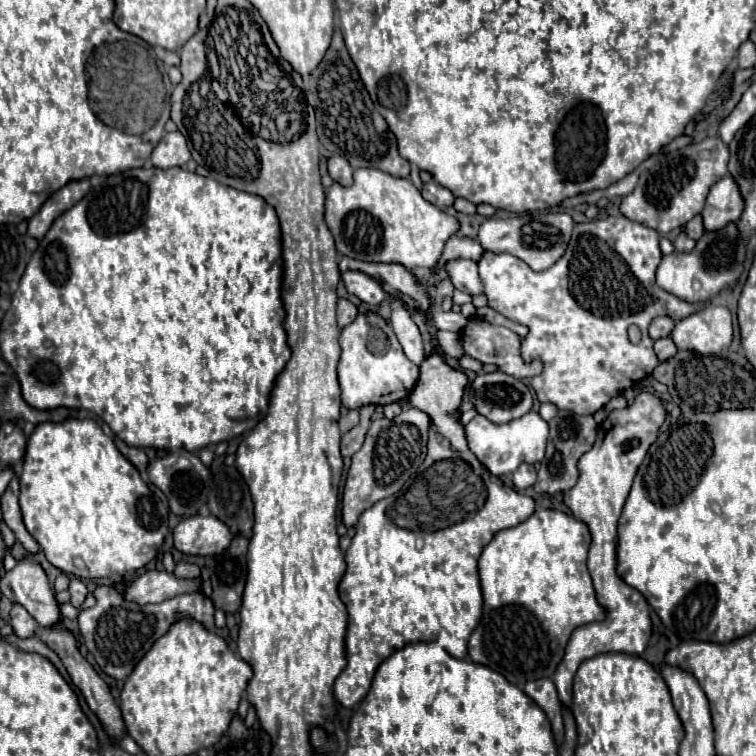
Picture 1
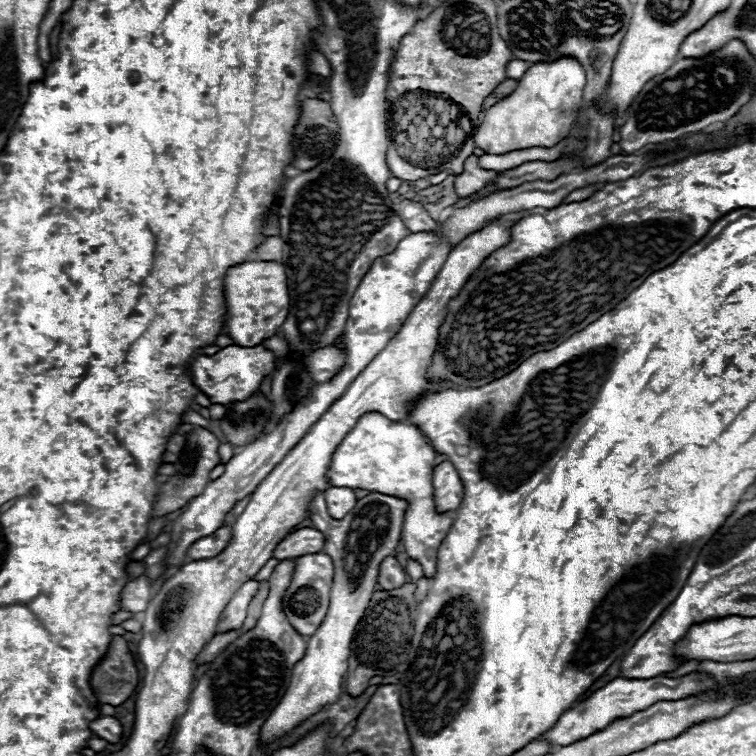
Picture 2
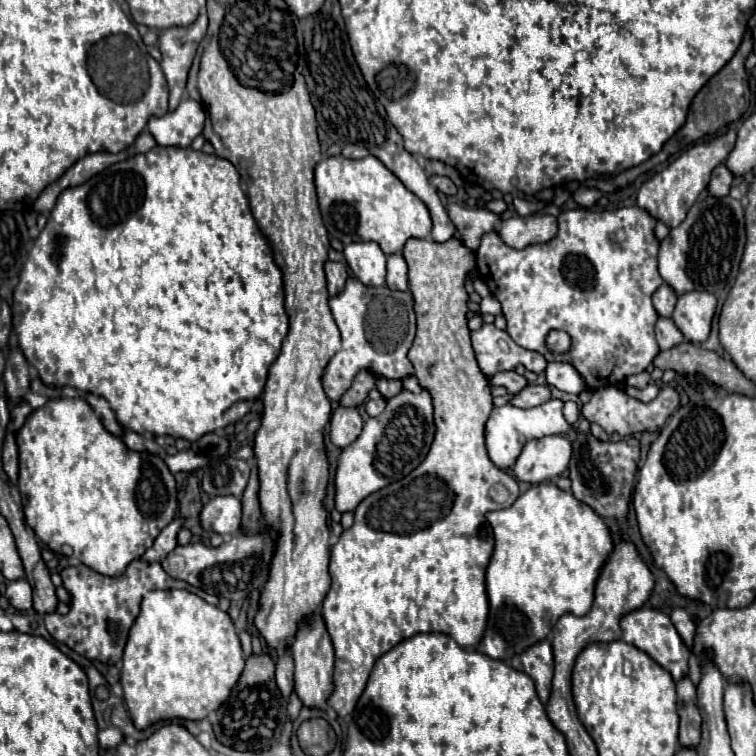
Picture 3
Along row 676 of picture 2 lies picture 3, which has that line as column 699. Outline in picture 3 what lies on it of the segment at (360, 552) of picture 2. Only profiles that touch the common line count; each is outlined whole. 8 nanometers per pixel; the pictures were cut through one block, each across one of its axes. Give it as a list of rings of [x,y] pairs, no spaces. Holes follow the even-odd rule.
[[[692,290],[678,296],[676,308],[670,318],[690,342],[700,344],[710,334],[714,312],[716,312],[716,296],[710,292]]]

